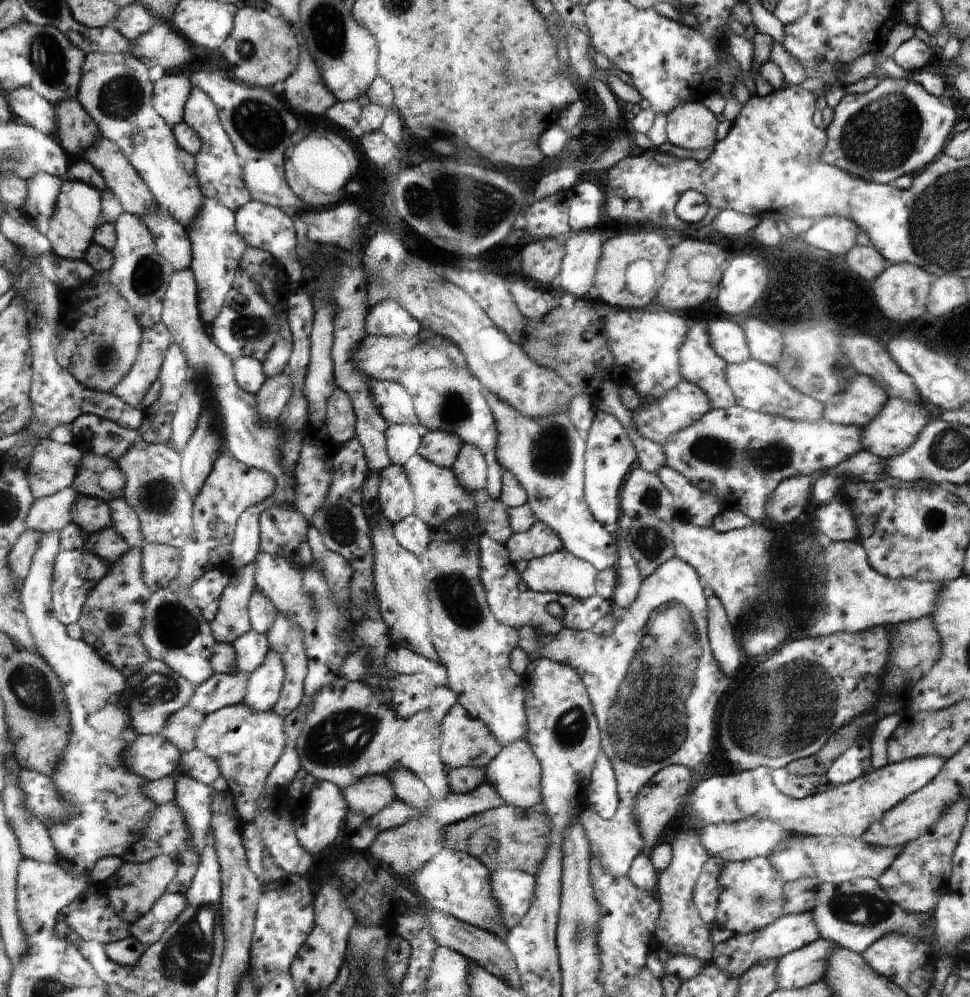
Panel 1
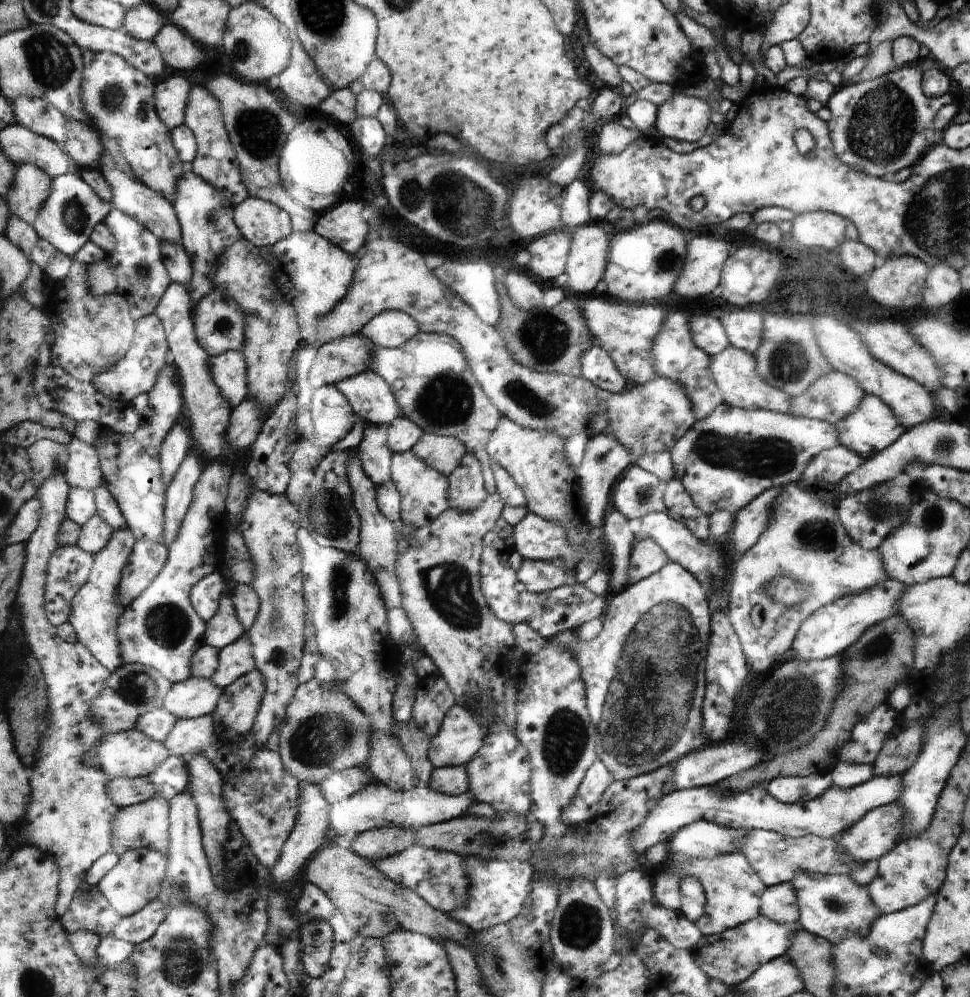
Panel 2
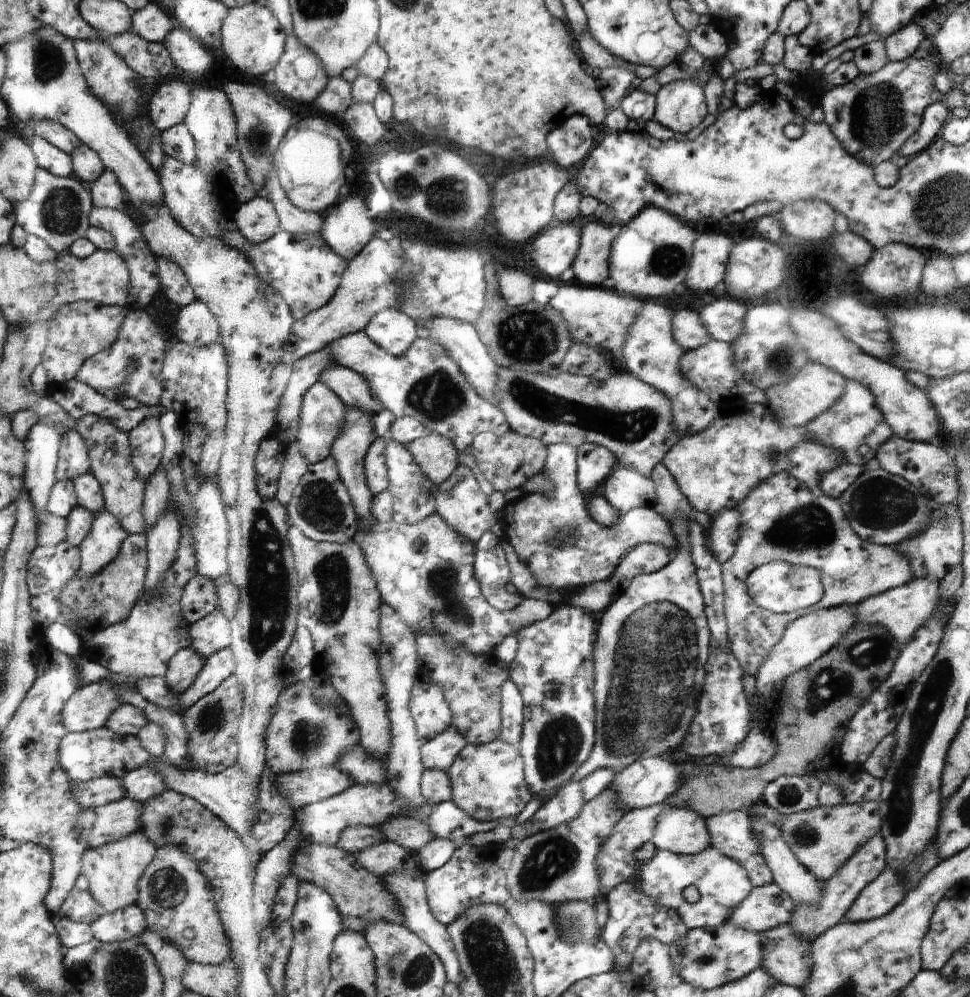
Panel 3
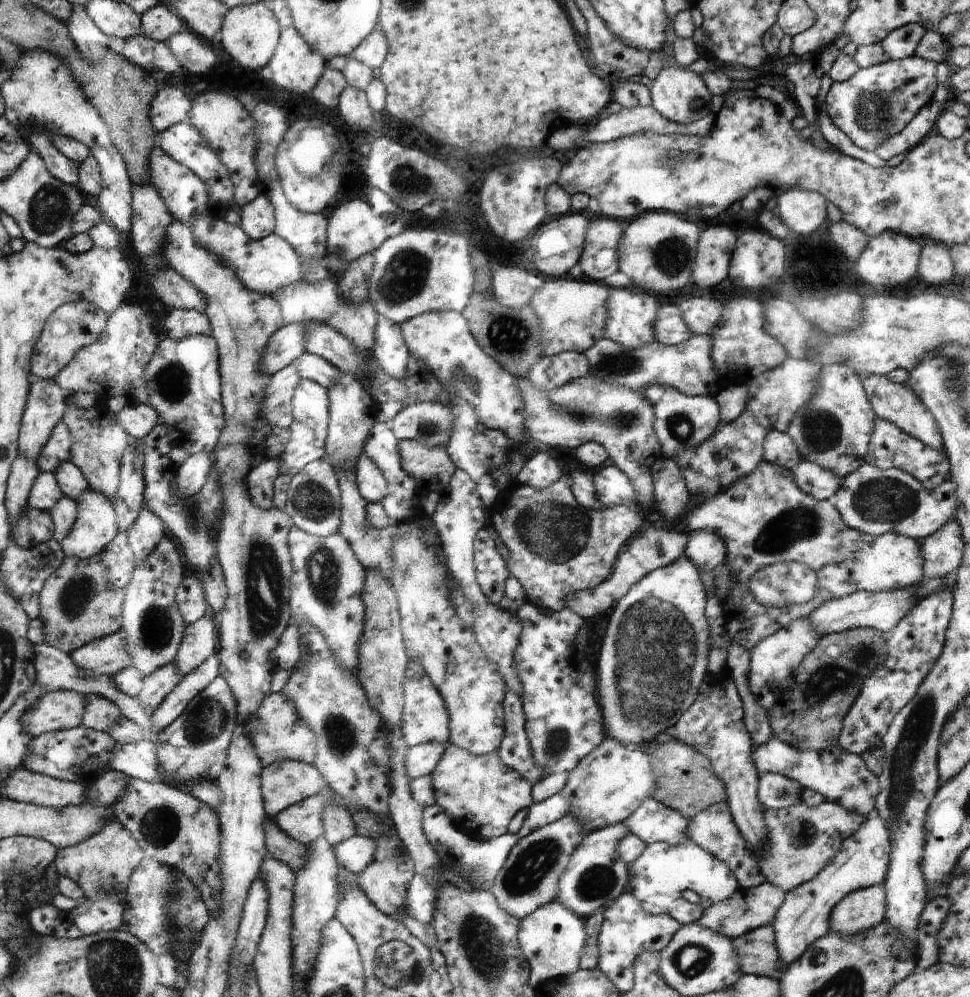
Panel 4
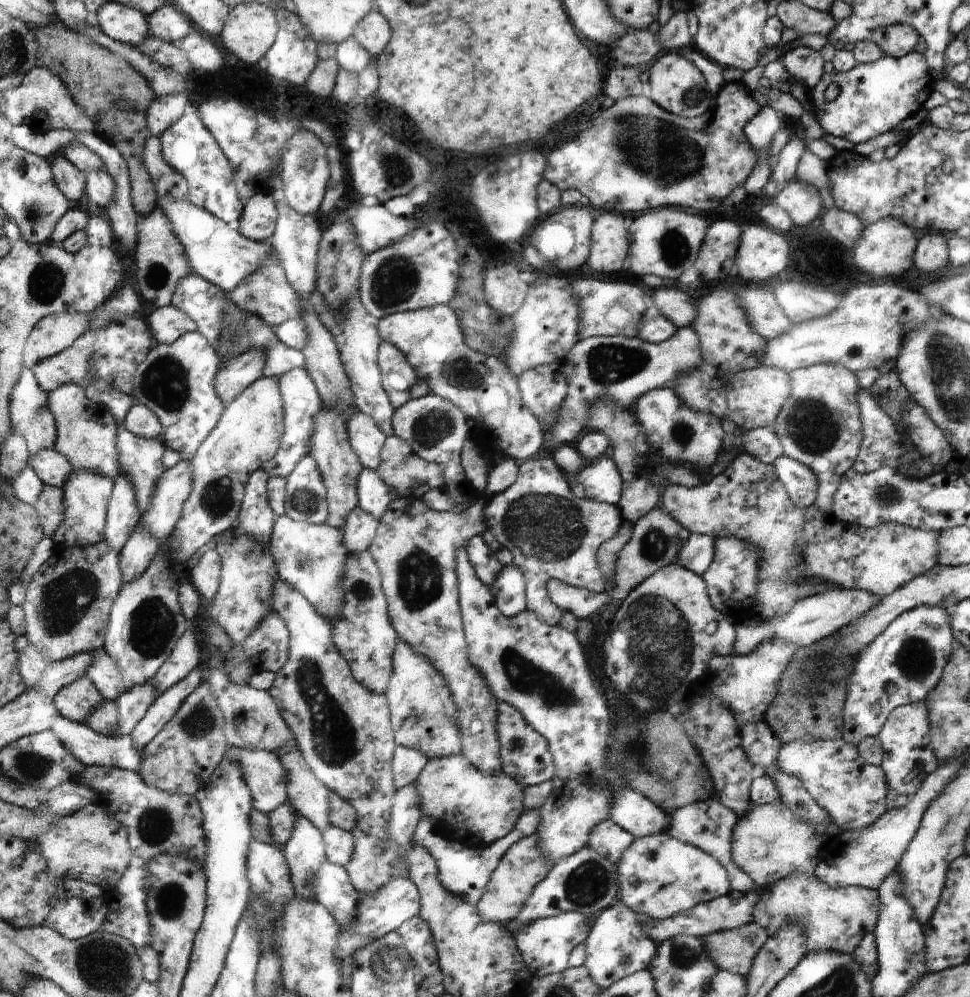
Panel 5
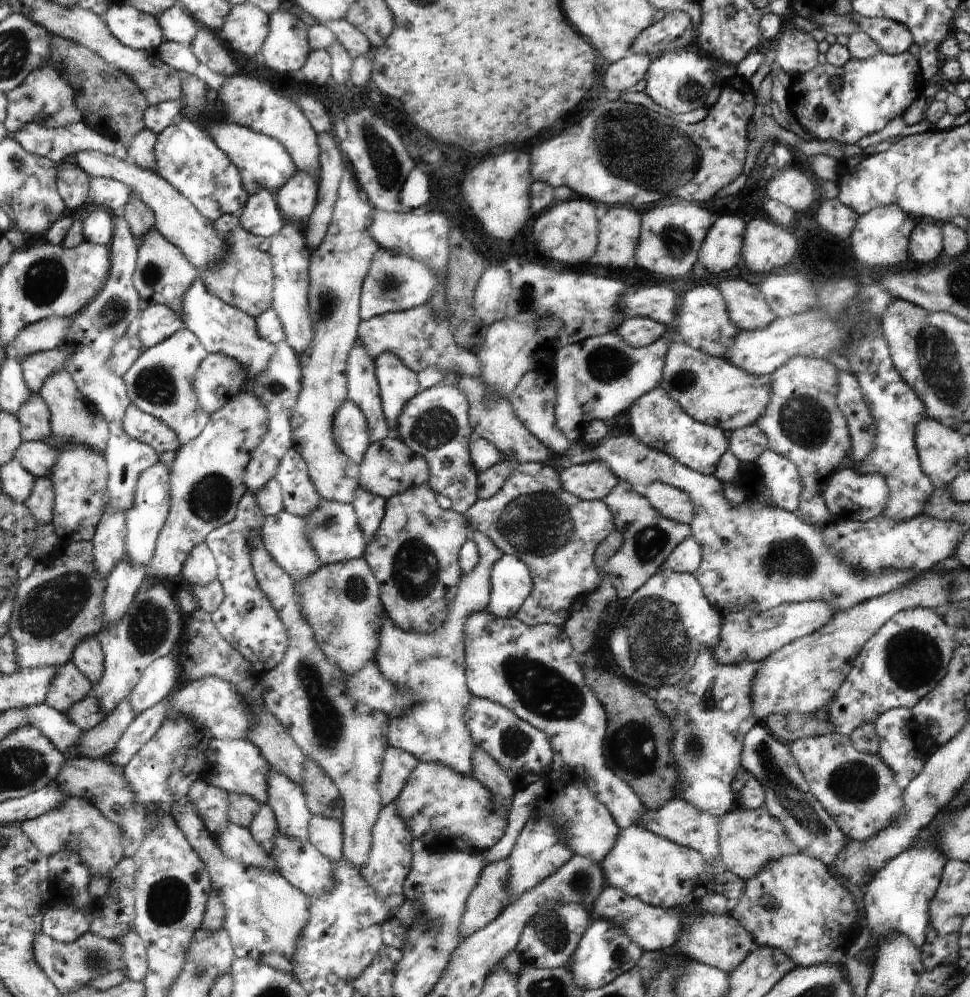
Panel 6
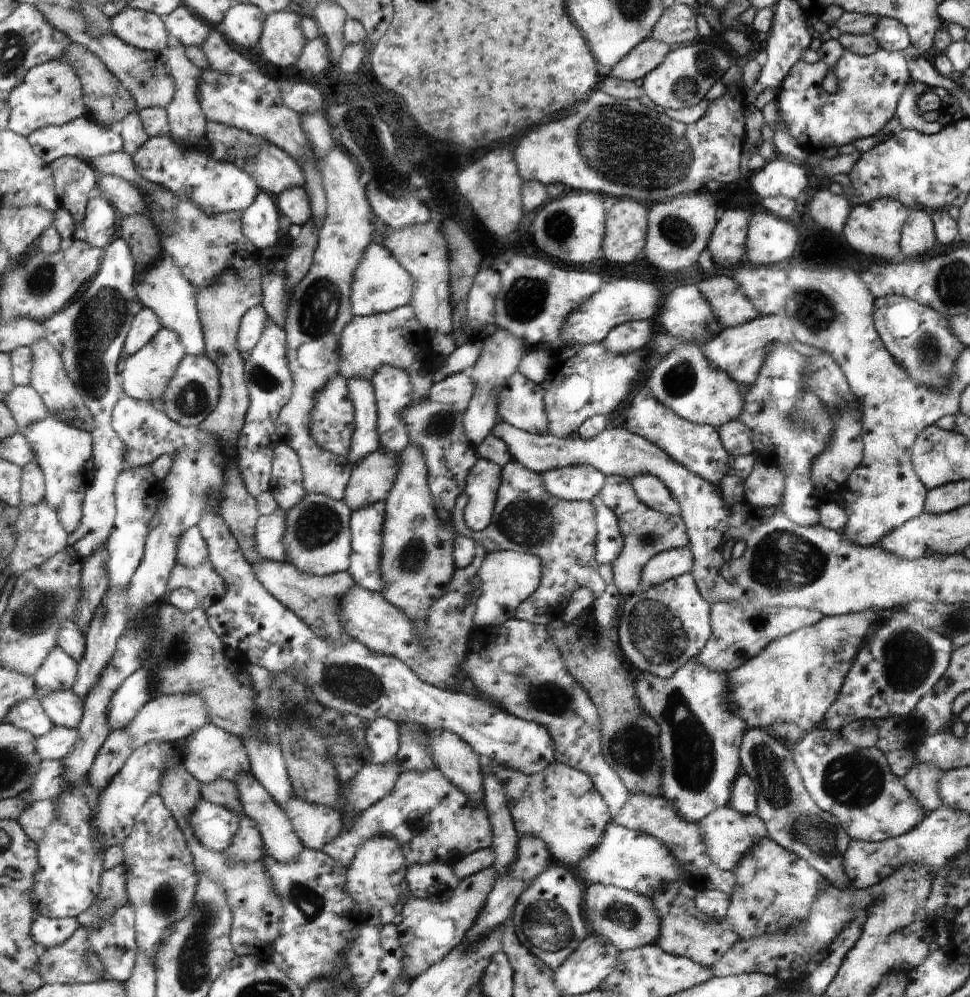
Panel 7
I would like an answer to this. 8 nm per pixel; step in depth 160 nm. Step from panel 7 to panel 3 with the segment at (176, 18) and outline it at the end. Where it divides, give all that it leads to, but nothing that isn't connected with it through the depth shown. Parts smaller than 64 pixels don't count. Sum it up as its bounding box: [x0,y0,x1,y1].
[130,1,174,43]

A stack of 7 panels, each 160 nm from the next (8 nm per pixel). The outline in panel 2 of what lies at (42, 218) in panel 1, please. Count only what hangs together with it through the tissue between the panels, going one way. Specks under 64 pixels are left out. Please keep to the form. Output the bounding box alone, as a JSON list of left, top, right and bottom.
[7,163,53,225]

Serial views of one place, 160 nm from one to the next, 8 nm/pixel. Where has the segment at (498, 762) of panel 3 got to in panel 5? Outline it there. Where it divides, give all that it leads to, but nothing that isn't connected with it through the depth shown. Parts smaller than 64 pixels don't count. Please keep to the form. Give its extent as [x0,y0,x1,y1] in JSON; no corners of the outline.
[414,756,524,848]

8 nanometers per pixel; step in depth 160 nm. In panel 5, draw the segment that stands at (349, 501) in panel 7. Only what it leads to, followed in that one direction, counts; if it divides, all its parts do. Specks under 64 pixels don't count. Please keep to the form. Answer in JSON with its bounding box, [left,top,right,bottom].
[376,436,445,498]

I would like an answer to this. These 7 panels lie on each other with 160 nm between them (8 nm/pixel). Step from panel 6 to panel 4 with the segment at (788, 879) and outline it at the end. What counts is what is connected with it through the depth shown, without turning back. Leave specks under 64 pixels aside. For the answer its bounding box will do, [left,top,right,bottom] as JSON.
[830,884,885,935]

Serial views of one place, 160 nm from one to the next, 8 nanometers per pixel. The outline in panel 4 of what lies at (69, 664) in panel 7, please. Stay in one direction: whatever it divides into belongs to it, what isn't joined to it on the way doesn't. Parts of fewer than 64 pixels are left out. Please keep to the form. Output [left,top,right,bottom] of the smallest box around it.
[83,695,121,733]

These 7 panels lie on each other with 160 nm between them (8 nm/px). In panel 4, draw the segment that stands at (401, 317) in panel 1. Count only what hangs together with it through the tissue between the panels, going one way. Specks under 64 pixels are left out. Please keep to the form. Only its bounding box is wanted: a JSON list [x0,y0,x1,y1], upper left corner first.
[372,316,411,380]

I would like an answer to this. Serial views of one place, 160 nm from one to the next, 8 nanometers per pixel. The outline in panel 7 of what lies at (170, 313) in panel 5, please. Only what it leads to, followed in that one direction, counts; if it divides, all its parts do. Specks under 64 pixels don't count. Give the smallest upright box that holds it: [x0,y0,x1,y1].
[126,306,162,355]

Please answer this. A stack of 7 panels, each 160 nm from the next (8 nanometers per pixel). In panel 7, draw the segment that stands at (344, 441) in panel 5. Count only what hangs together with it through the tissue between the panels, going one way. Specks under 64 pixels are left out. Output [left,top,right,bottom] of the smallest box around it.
[276,145,376,501]

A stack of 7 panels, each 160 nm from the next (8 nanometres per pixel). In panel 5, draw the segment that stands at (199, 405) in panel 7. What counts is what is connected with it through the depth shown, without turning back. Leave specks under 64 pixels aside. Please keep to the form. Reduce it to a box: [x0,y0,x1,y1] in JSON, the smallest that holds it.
[216,348,266,406]

